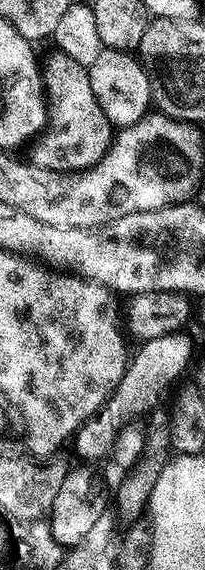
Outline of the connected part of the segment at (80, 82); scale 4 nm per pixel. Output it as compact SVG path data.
M56 49L53 55L45 59L43 56L42 74L46 92L46 127L56 134L56 143L33 142L30 161L36 167L45 167L51 171L84 171L108 152L108 146L114 138L113 125L106 113L102 113L102 105L98 105L94 89L90 89L87 67L78 65L78 61Z

